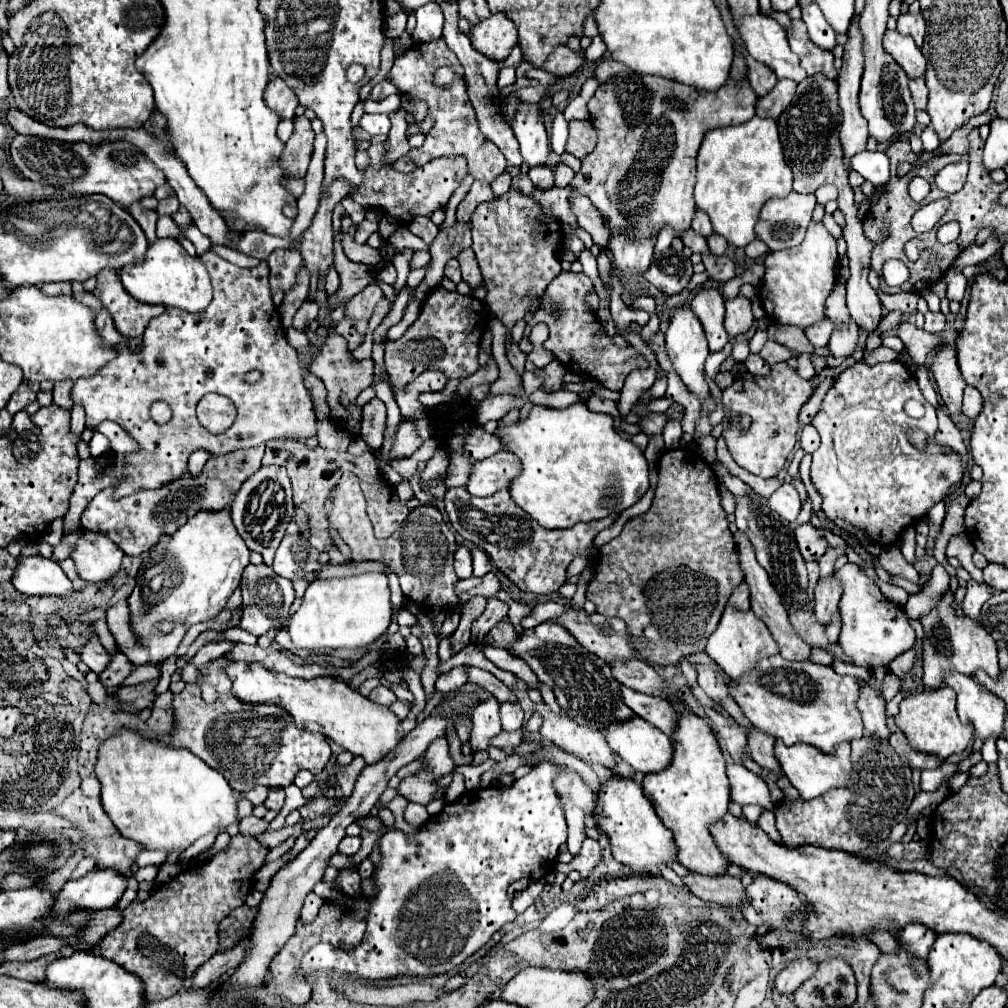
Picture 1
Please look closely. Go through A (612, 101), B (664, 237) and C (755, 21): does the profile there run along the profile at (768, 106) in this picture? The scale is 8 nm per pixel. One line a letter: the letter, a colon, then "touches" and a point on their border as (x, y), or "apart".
A: touches (754, 107)
B: apart
C: touches (788, 79)

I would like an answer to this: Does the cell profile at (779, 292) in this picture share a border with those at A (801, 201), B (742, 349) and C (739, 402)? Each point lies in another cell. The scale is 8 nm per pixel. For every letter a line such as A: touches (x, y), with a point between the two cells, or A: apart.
A: touches (797, 244)
B: apart
C: apart

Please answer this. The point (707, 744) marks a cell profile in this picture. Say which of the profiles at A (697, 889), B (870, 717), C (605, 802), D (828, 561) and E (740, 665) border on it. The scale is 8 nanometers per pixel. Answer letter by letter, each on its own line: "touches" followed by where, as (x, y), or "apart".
A: touches (707, 874)
B: apart
C: touches (660, 820)
D: apart
E: apart

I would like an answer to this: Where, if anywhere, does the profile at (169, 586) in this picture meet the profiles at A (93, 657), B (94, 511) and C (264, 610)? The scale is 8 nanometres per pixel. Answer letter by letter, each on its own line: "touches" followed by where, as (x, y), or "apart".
A: apart
B: touches (184, 523)
C: touches (243, 574)

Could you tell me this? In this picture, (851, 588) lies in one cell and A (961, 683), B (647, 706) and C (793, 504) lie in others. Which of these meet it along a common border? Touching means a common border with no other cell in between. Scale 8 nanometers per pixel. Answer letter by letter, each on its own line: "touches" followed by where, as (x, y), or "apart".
A: apart
B: apart
C: apart

